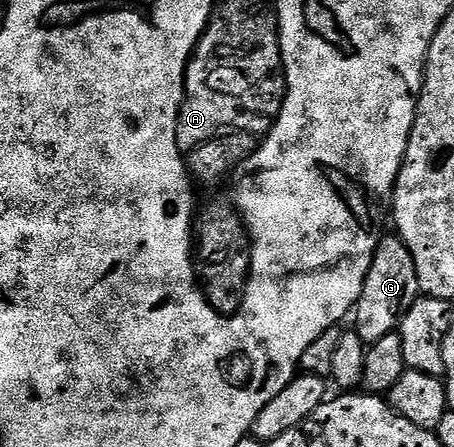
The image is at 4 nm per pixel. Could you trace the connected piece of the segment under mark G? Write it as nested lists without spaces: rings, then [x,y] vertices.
[[[382,237],[378,241],[371,268],[367,272],[367,280],[363,284],[363,292],[355,307],[355,331],[366,344],[378,342],[383,336],[394,333],[407,308],[411,308],[411,304],[415,304],[421,294],[421,285],[415,272],[415,260],[411,260],[411,252],[400,237],[392,237]]]

